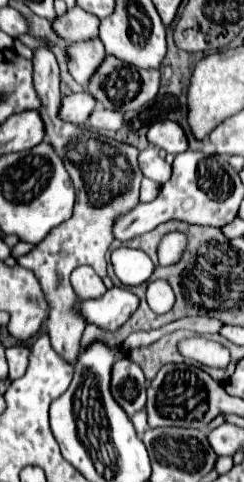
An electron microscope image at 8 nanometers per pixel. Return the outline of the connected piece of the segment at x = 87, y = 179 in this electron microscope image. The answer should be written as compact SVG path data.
M37 49L33 55L33 79L37 95L41 97L41 117L45 119L45 135L47 141L53 143L55 151L61 155L71 181L77 191L75 211L73 217L53 231L25 257L19 257L17 263L35 273L37 281L41 283L43 295L49 303L49 317L47 317L47 333L51 337L53 349L59 355L73 363L81 349L81 335L87 327L85 317L79 313L79 297L71 287L69 275L79 265L91 265L97 275L107 275L107 261L105 253L113 243L113 225L117 217L129 213L139 205L139 187L143 181L143 173L139 169L139 149L133 145L119 143L105 135L81 135L83 127L73 123L65 123L59 117L61 111L61 89L59 89L59 67L55 55L49 49Z

